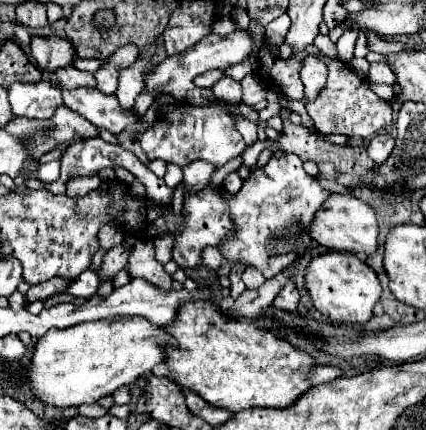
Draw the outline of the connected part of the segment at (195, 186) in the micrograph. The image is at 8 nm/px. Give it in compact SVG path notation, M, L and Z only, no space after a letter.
M191 162L189 166L183 168L183 190L185 192L199 192L207 186L211 174L215 172L215 166L209 162Z

